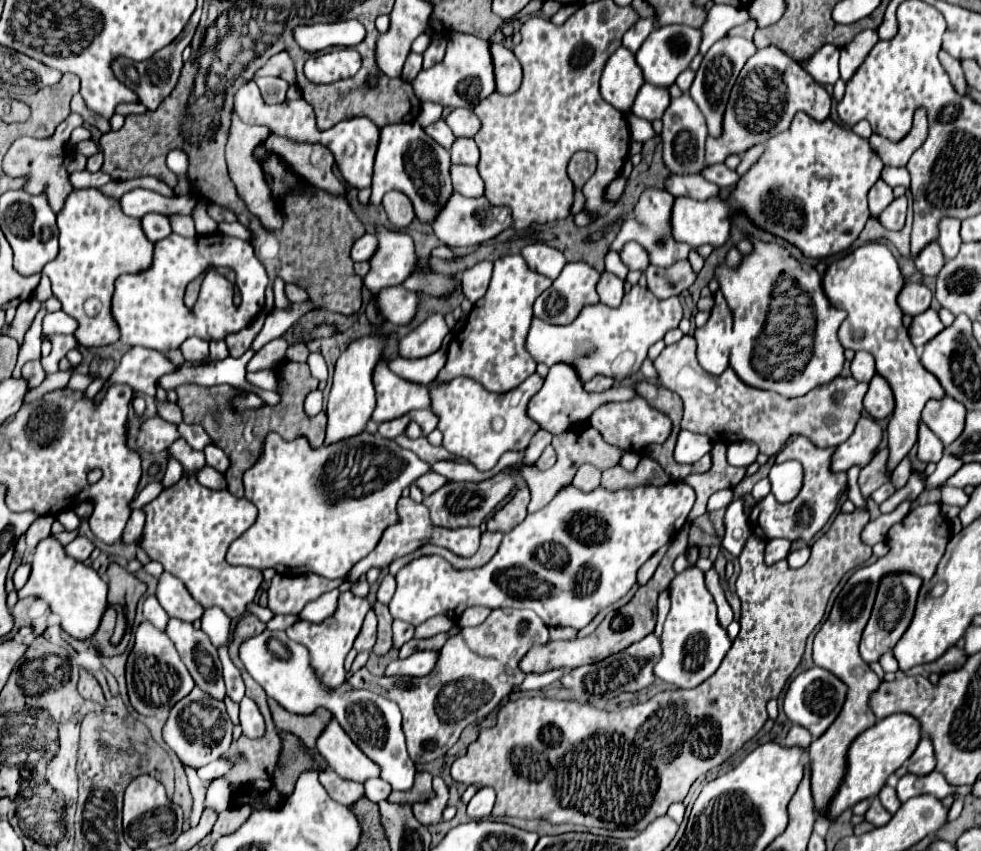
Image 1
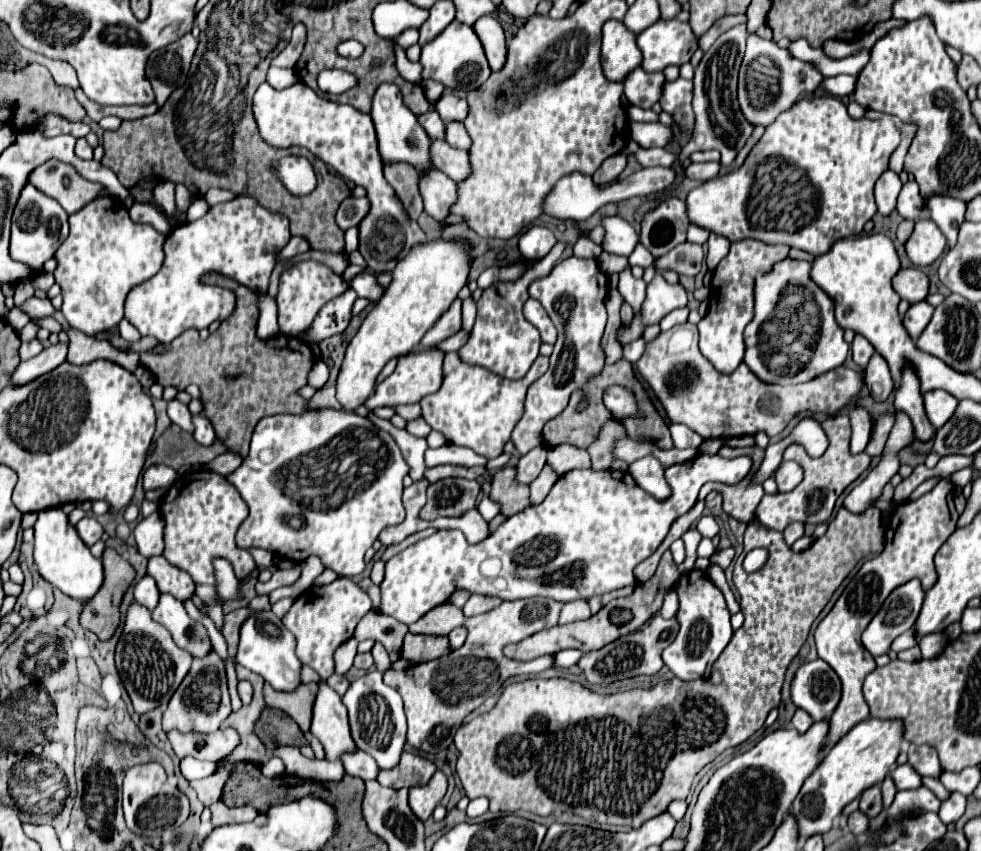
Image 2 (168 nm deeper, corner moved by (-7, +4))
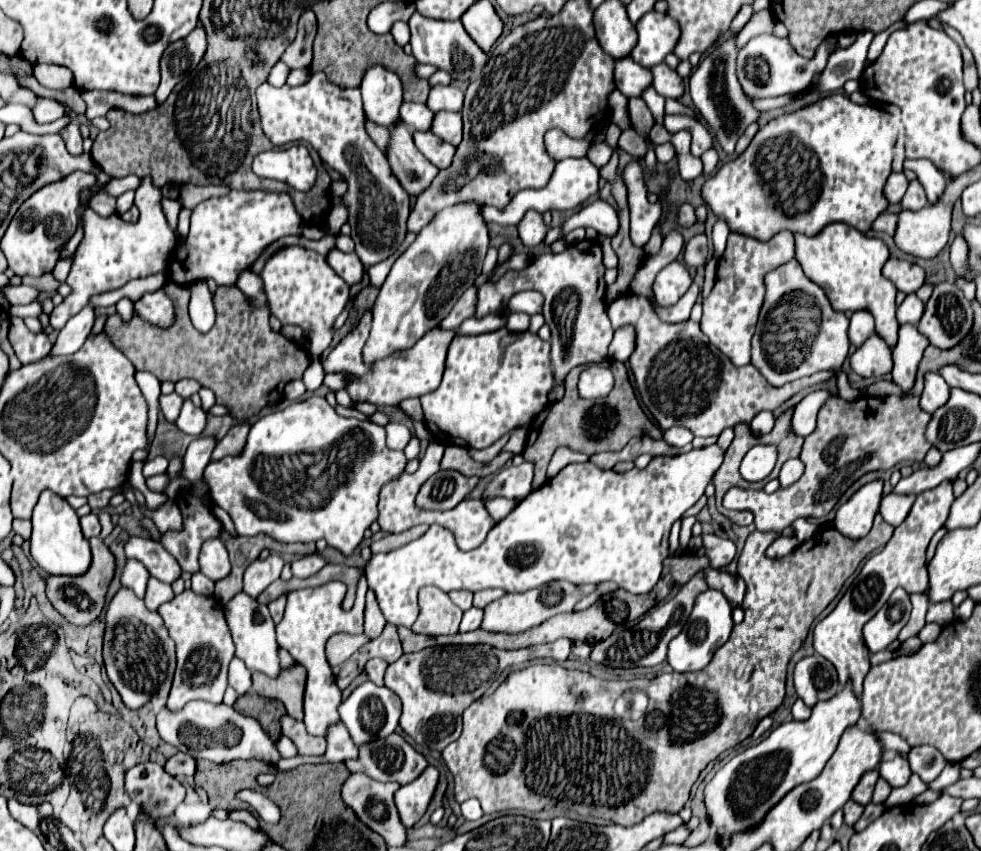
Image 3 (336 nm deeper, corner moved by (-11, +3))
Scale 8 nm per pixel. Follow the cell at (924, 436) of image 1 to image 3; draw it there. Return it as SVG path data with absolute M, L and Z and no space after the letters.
M902 324L898 330L898 342L892 348L892 380L902 388L910 390L914 384L918 362L928 346L928 338L918 332L912 324Z

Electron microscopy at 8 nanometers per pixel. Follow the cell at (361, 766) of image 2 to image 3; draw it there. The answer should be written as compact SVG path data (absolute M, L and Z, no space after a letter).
M342 722L332 724L326 732L326 754L322 758L308 758L306 762L344 762L348 758L356 758L356 744L352 742L346 726Z

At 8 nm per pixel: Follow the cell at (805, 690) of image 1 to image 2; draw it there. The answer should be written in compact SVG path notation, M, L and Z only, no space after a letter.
M816 659L796 671L790 695L794 705L804 709L814 721L824 721L838 707L842 683L826 661Z

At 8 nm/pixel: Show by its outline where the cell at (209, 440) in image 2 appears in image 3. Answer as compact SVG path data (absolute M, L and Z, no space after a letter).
M184 400L182 408L180 408L180 416L176 418L174 424L186 434L200 436L206 426L206 412L202 408L196 408L192 404L192 400Z

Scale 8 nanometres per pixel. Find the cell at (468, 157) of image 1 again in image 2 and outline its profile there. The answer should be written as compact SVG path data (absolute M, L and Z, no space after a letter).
M446 123L446 141L452 147L464 149L464 151L468 151L468 147L472 147L470 135L462 123Z

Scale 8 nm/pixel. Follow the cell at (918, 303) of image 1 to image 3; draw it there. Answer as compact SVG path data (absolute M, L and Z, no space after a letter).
M888 258L888 262L882 268L882 274L904 294L916 292L924 284L924 270L918 264L912 264L908 260Z

